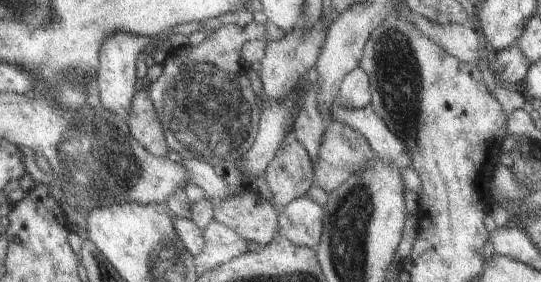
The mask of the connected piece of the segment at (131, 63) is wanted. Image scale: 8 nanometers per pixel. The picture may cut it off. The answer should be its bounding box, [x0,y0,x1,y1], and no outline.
[96,31,154,117]

